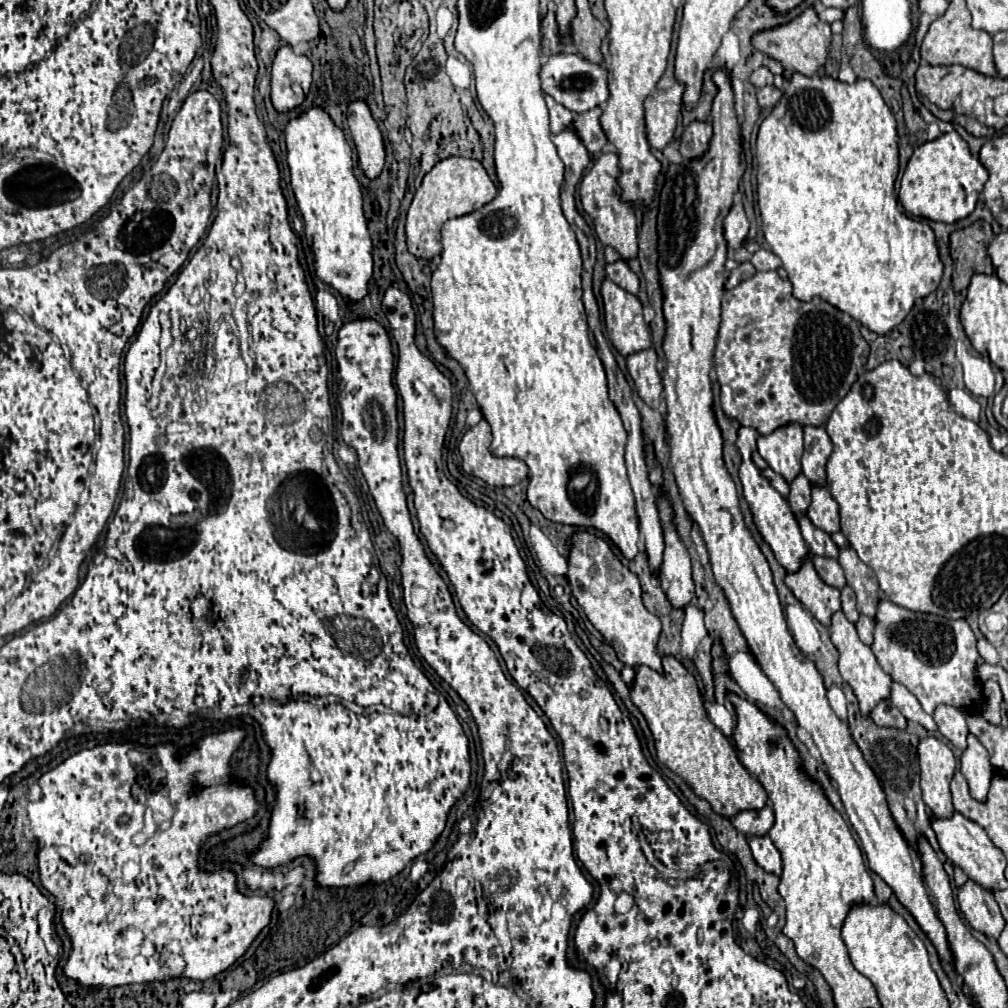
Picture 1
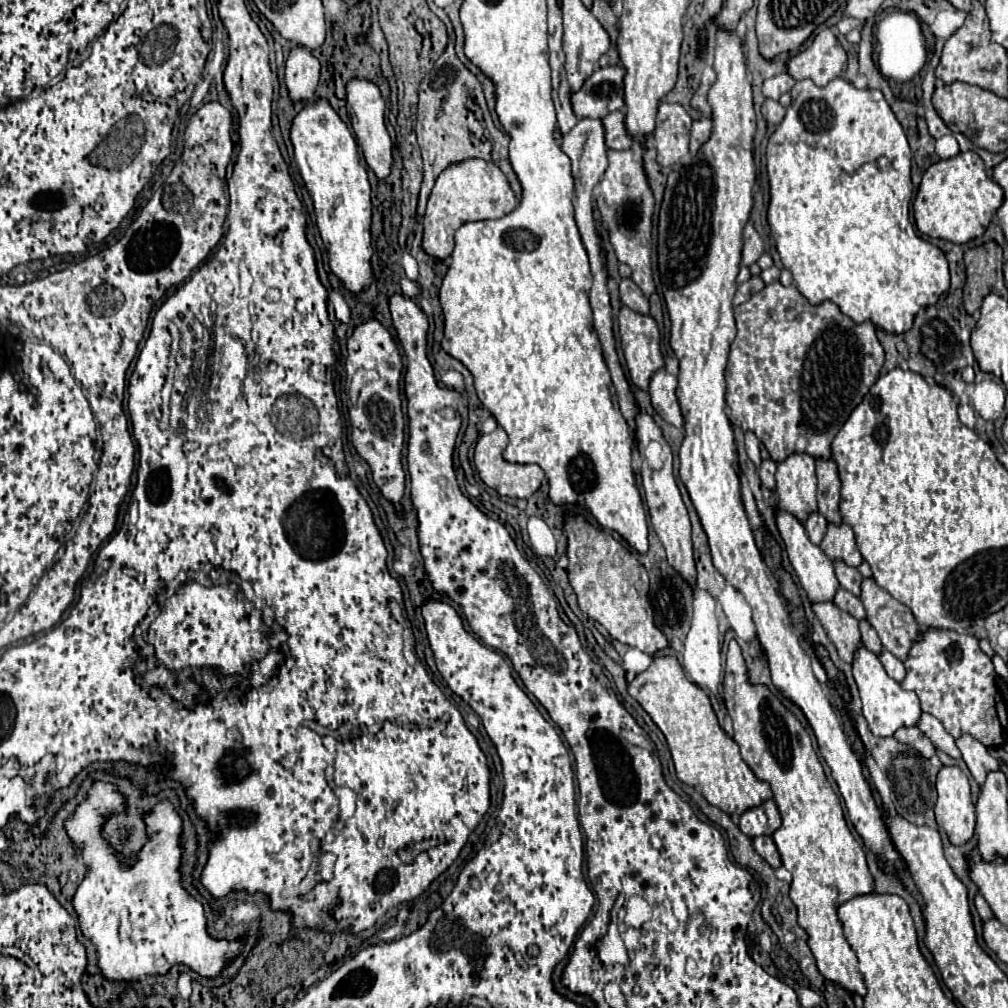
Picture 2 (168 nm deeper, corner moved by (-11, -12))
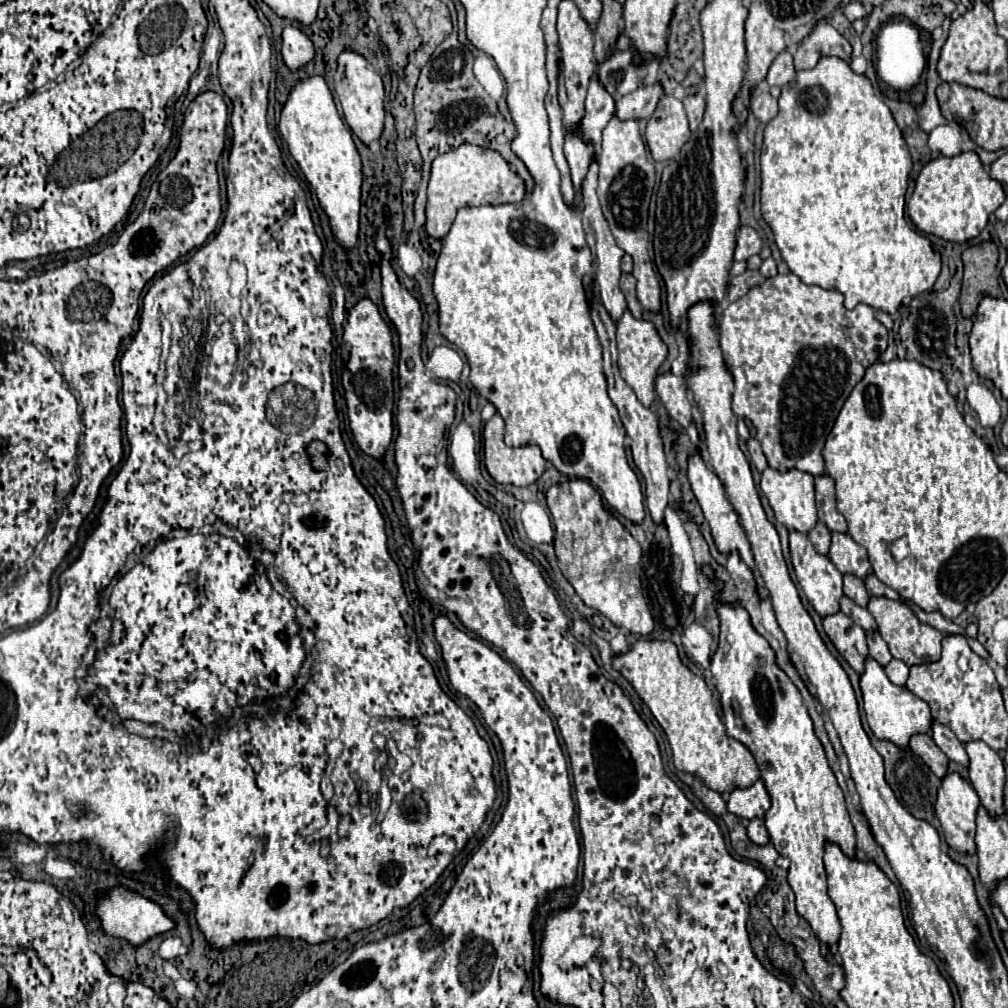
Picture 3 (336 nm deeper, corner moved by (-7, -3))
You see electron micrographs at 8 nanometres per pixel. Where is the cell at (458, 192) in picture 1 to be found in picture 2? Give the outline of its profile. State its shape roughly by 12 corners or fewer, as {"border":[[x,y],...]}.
{"border":[[481,158],[445,168],[429,196],[423,250],[445,260],[457,228],[517,206]]}

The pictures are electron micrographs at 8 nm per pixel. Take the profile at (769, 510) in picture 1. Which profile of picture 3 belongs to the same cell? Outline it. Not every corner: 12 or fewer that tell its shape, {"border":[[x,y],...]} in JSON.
{"border":[[789,531],[797,581],[825,617],[839,611],[839,569],[805,533]]}

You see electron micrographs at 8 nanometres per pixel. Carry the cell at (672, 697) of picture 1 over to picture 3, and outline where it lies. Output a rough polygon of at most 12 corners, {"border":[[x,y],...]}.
{"border":[[671,641],[613,659],[679,771],[721,795],[761,777]]}

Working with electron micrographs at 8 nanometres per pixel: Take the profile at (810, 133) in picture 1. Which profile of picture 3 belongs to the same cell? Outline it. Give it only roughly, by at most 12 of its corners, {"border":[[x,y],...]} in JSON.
{"border":[[839,57],[781,91],[761,213],[805,285],[895,313],[941,255]]}

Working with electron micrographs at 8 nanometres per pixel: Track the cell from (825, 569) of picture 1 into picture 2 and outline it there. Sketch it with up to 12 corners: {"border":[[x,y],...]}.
{"border":[[839,588],[837,608],[857,620],[865,620],[865,608],[857,596]]}

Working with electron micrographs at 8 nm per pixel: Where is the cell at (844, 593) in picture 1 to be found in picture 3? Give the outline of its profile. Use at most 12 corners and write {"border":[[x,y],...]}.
{"border":[[867,631],[869,655],[887,665],[891,653],[879,631]]}

